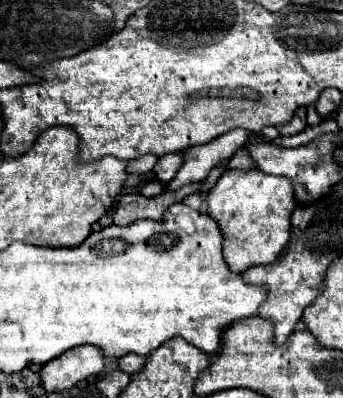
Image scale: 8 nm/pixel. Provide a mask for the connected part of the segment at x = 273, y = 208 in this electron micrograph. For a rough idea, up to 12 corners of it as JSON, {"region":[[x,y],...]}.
{"region":[[229,169],[207,193],[241,273],[289,241],[287,177]]}

